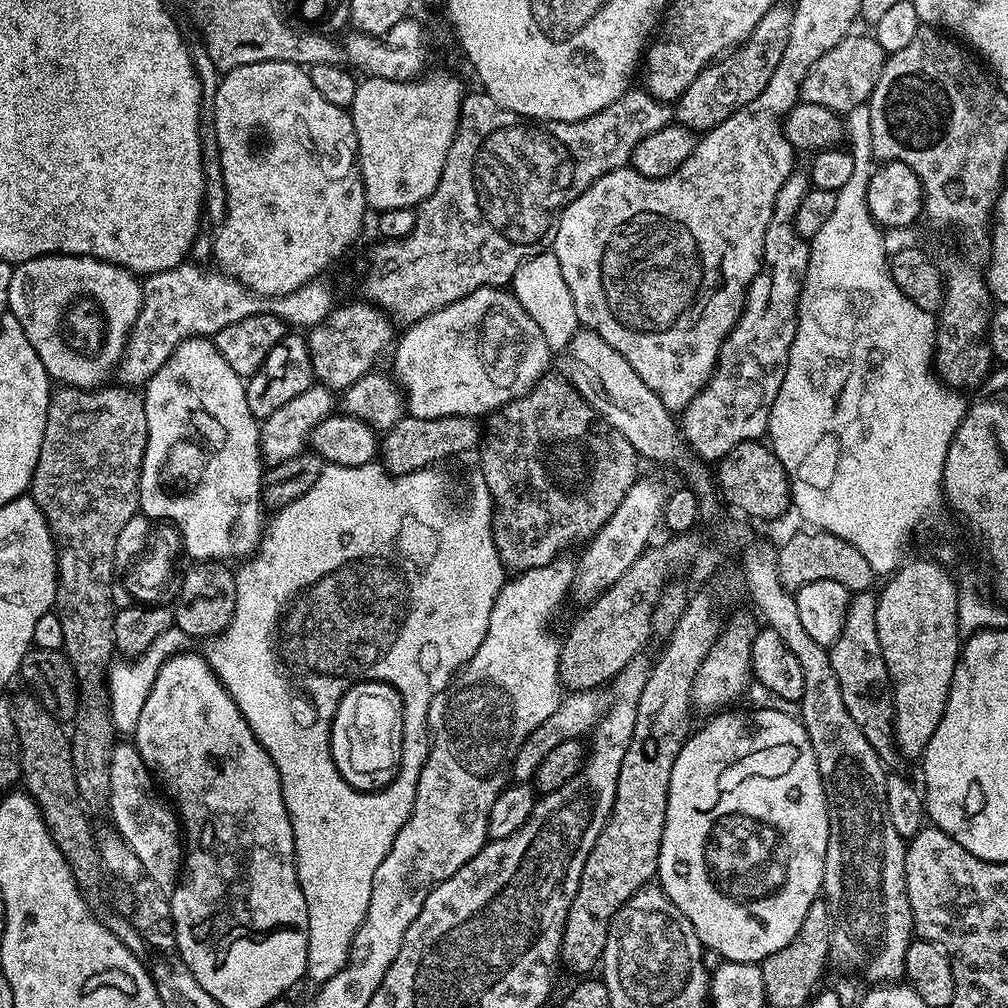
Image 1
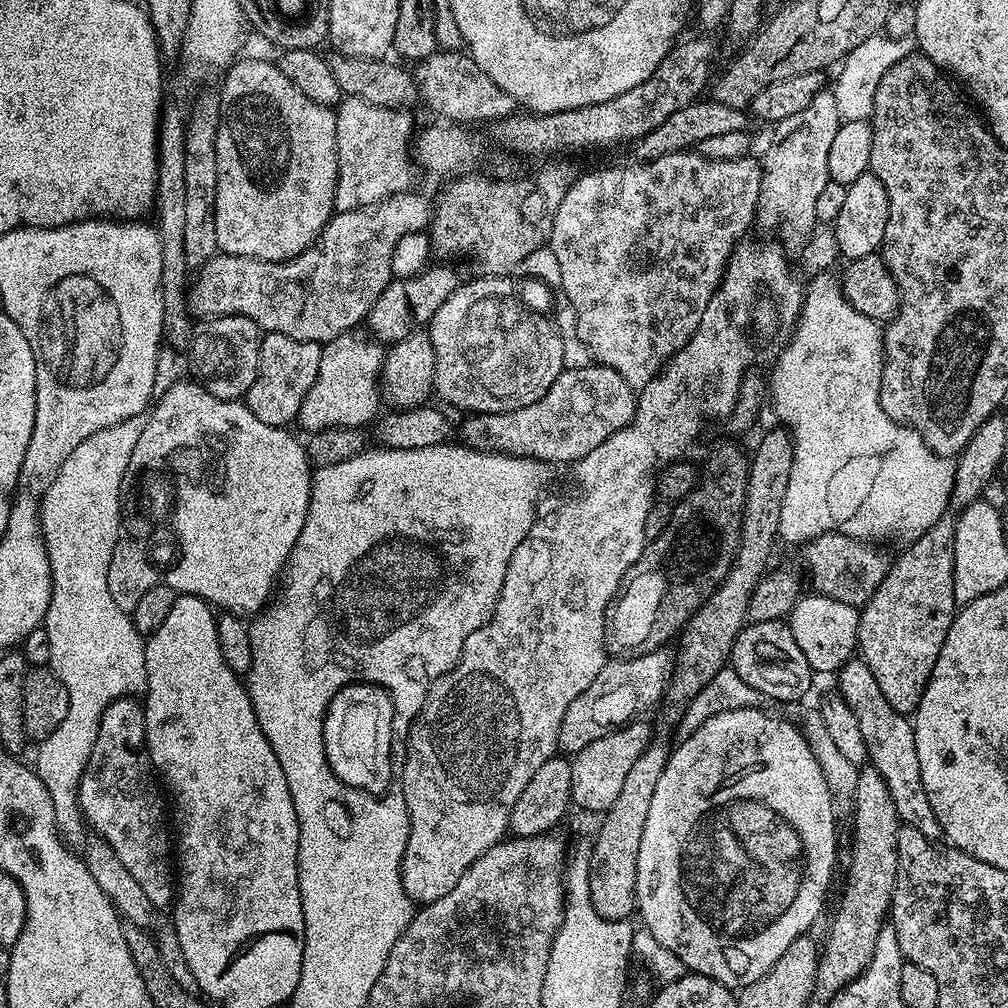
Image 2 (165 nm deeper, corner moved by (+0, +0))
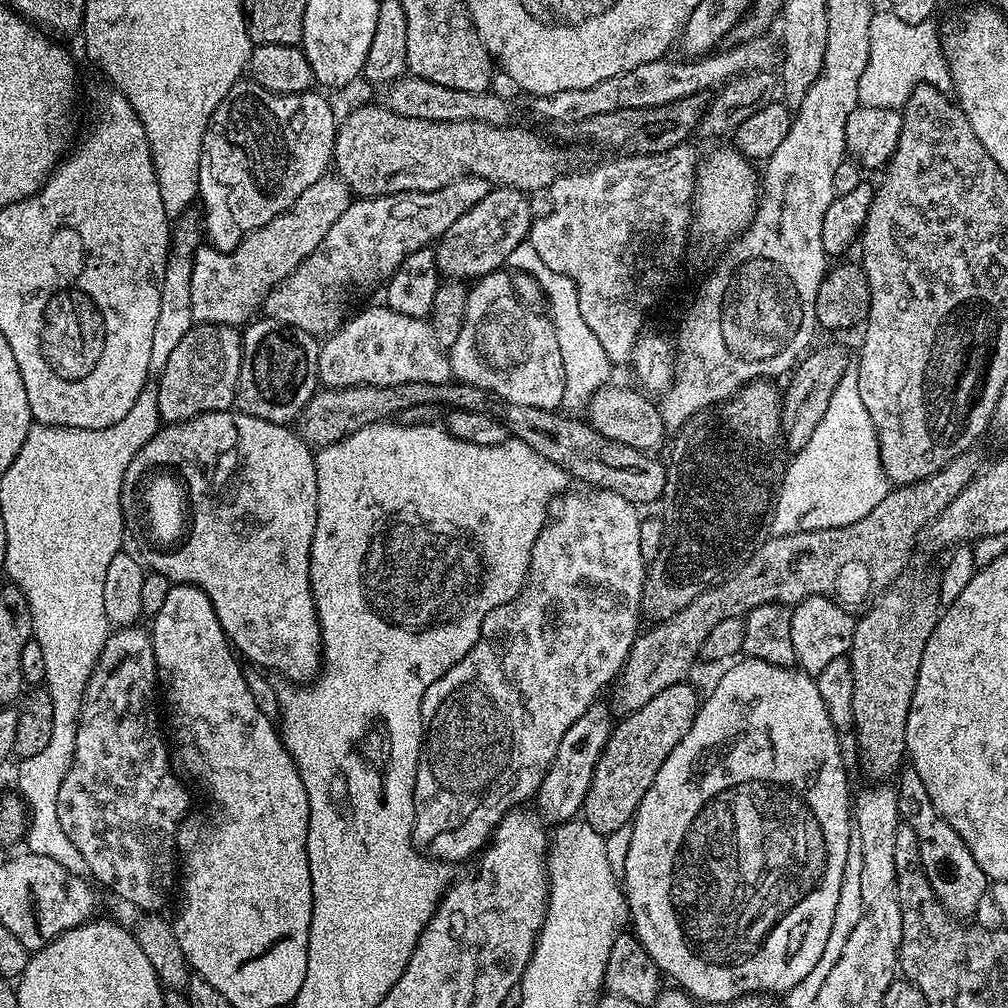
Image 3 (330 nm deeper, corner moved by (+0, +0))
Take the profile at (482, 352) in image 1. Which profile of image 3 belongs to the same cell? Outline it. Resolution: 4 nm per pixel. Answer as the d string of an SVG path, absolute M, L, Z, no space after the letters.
M504 270L491 272L469 287L462 330L450 345L453 377L461 384L482 386L518 406L559 409L566 389L554 326L547 315L531 312L516 297L507 274Z

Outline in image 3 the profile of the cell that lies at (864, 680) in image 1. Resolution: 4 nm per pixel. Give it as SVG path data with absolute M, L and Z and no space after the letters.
M911 766L901 767L894 787L898 798L898 810L903 823L914 830L914 838L918 838L918 854L922 858L922 870L934 890L934 894L942 902L944 909L951 916L968 918L980 908L989 895L990 881L988 875L974 862L974 854L970 854L970 846L966 846L964 839L934 810L934 802L930 802L930 793L918 778L918 770Z

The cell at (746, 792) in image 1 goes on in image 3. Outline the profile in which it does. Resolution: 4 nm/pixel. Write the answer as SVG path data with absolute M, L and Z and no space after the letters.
M740 658L728 667L732 666L721 674L712 693L703 697L694 726L686 730L686 738L674 746L670 758L662 762L658 778L654 778L650 790L646 790L631 823L633 833L622 879L631 927L659 971L667 979L669 976L677 980L680 983L677 985L693 1000L724 1006L731 1005L740 996L786 994L798 986L810 970L814 970L818 958L822 958L822 950L826 950L830 926L834 926L834 906L838 906L838 890L842 890L846 852L854 829L850 792L848 796L848 772L844 769L844 756L840 753L840 740L836 737L839 736L838 729L830 722L830 714L826 714L826 702L822 702L822 694L818 694L815 679L795 667L772 665L758 659Z

